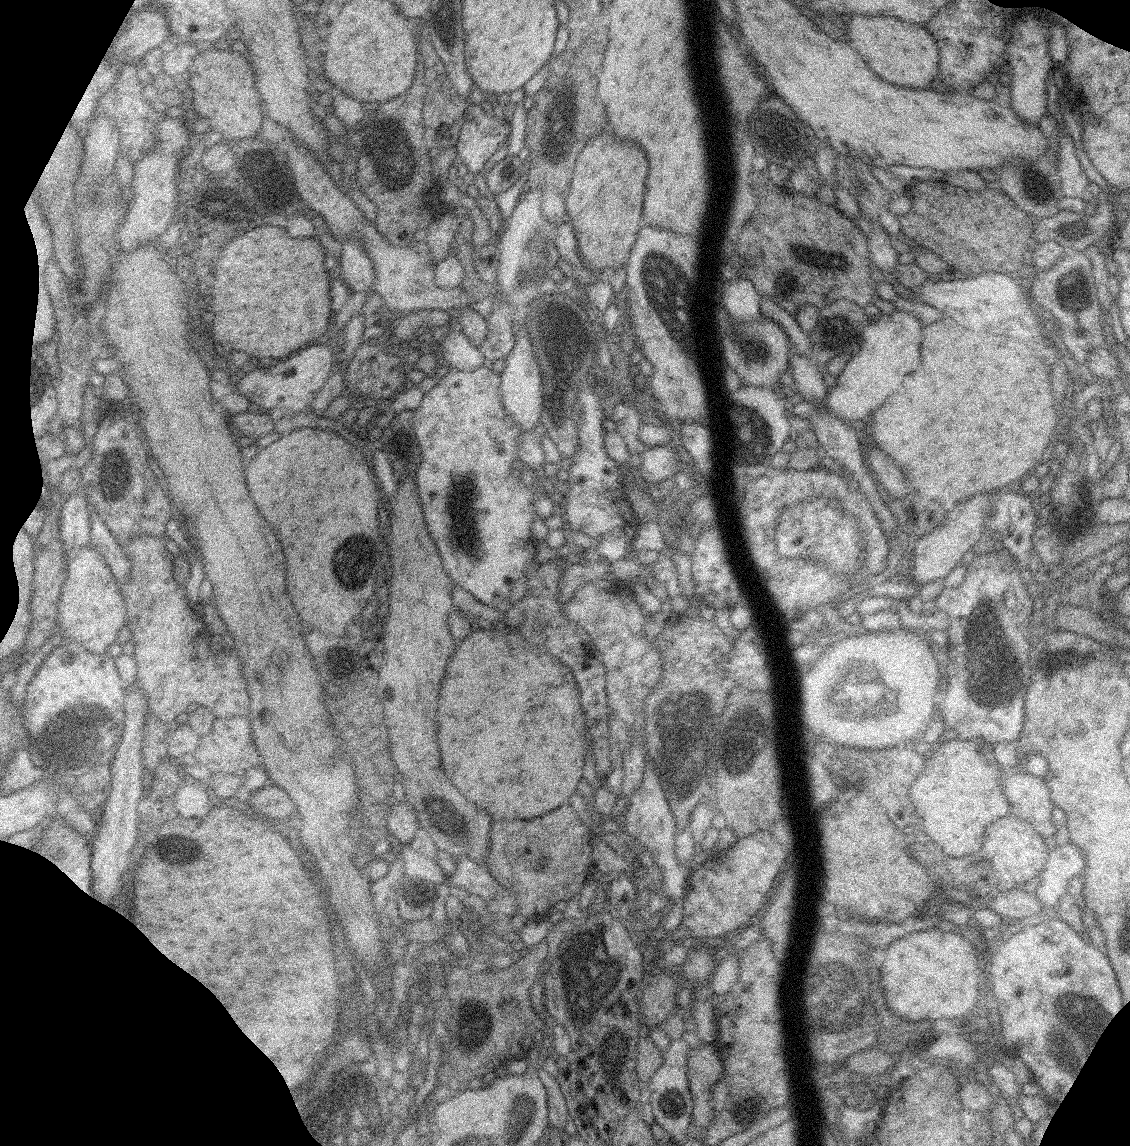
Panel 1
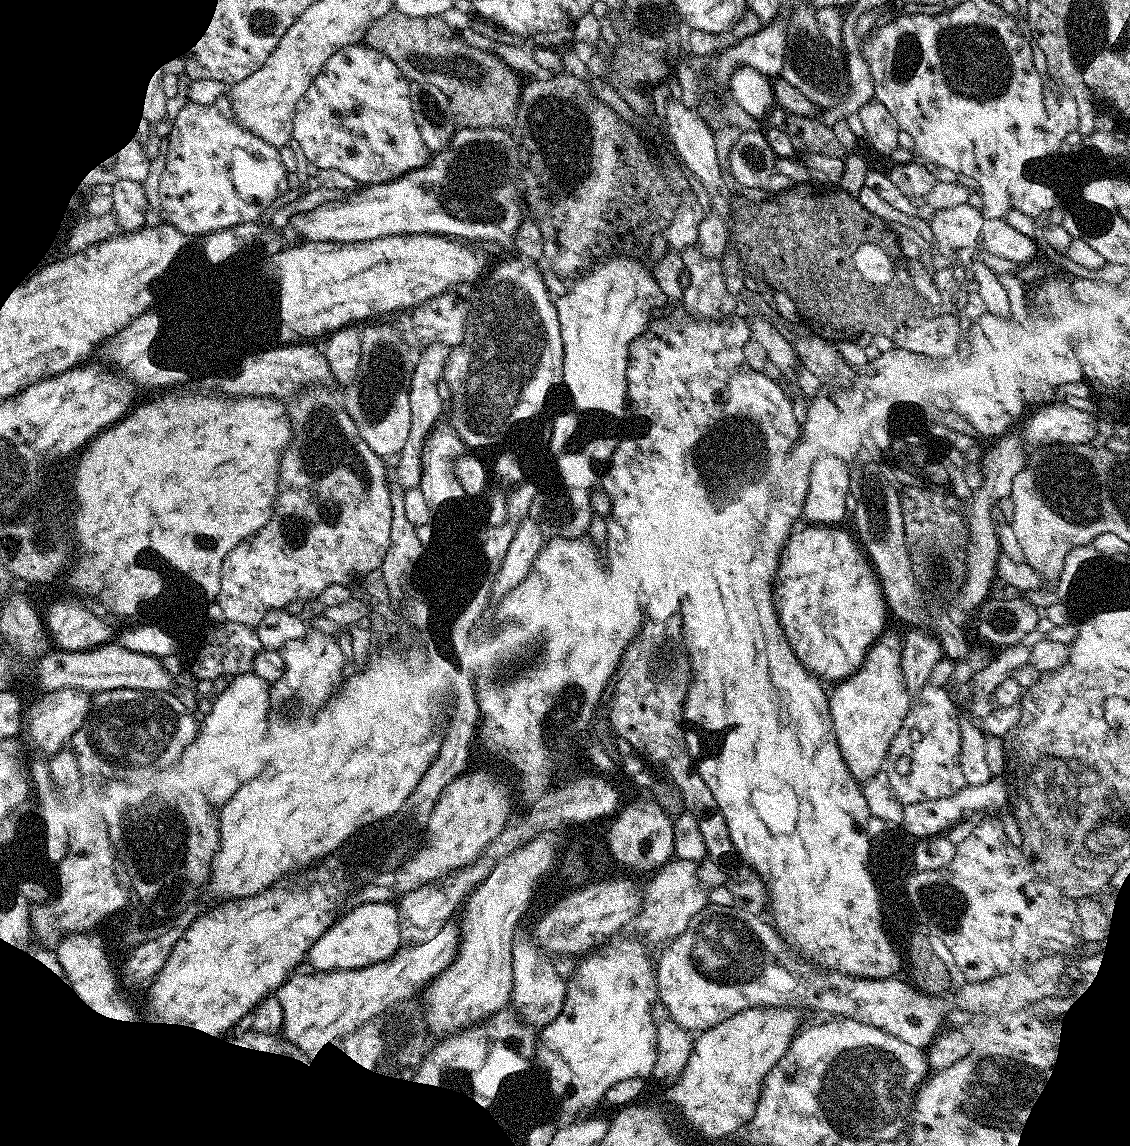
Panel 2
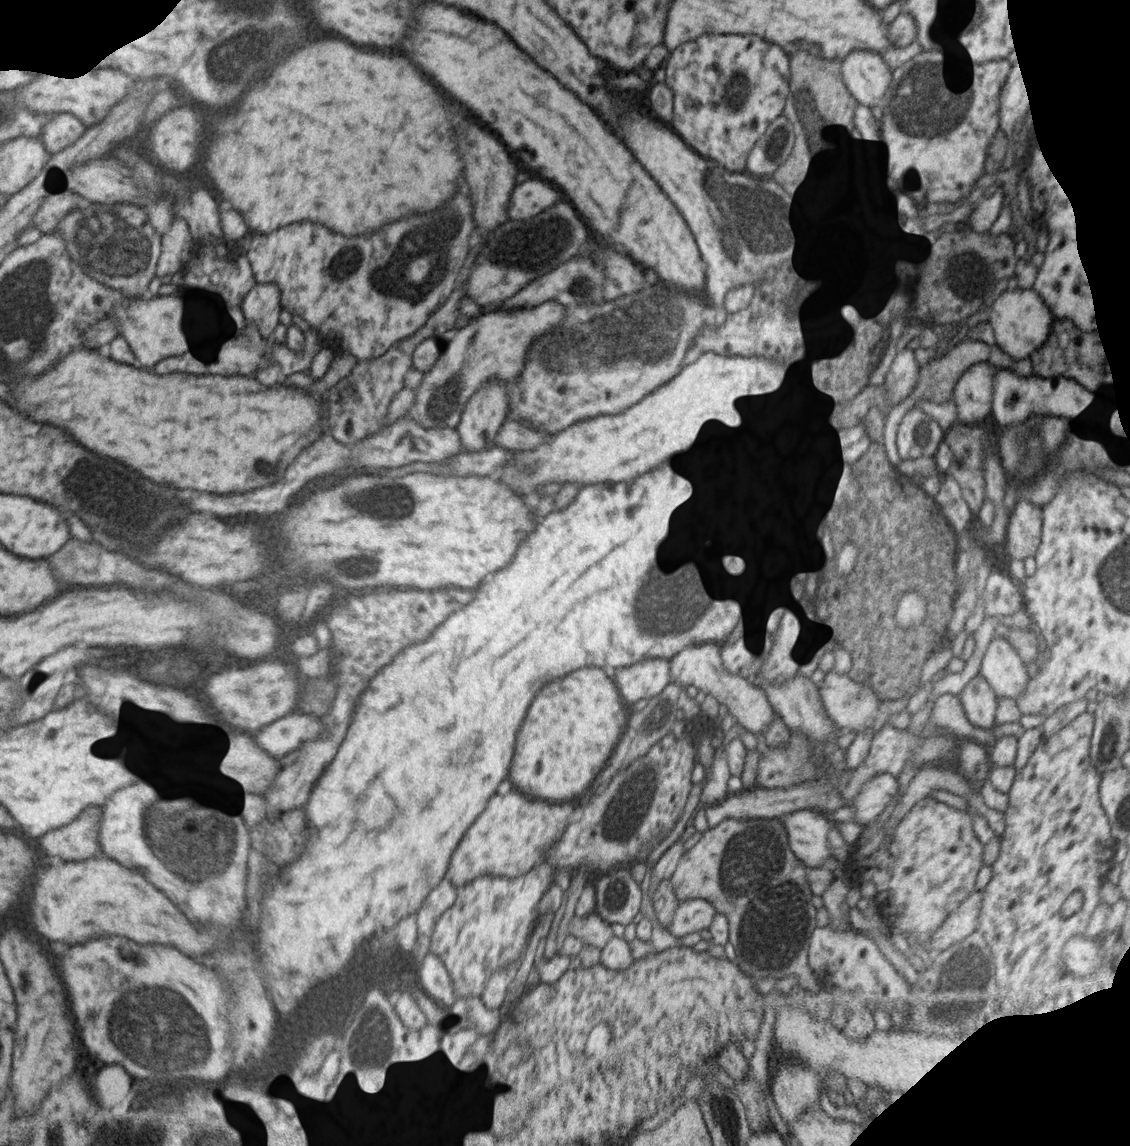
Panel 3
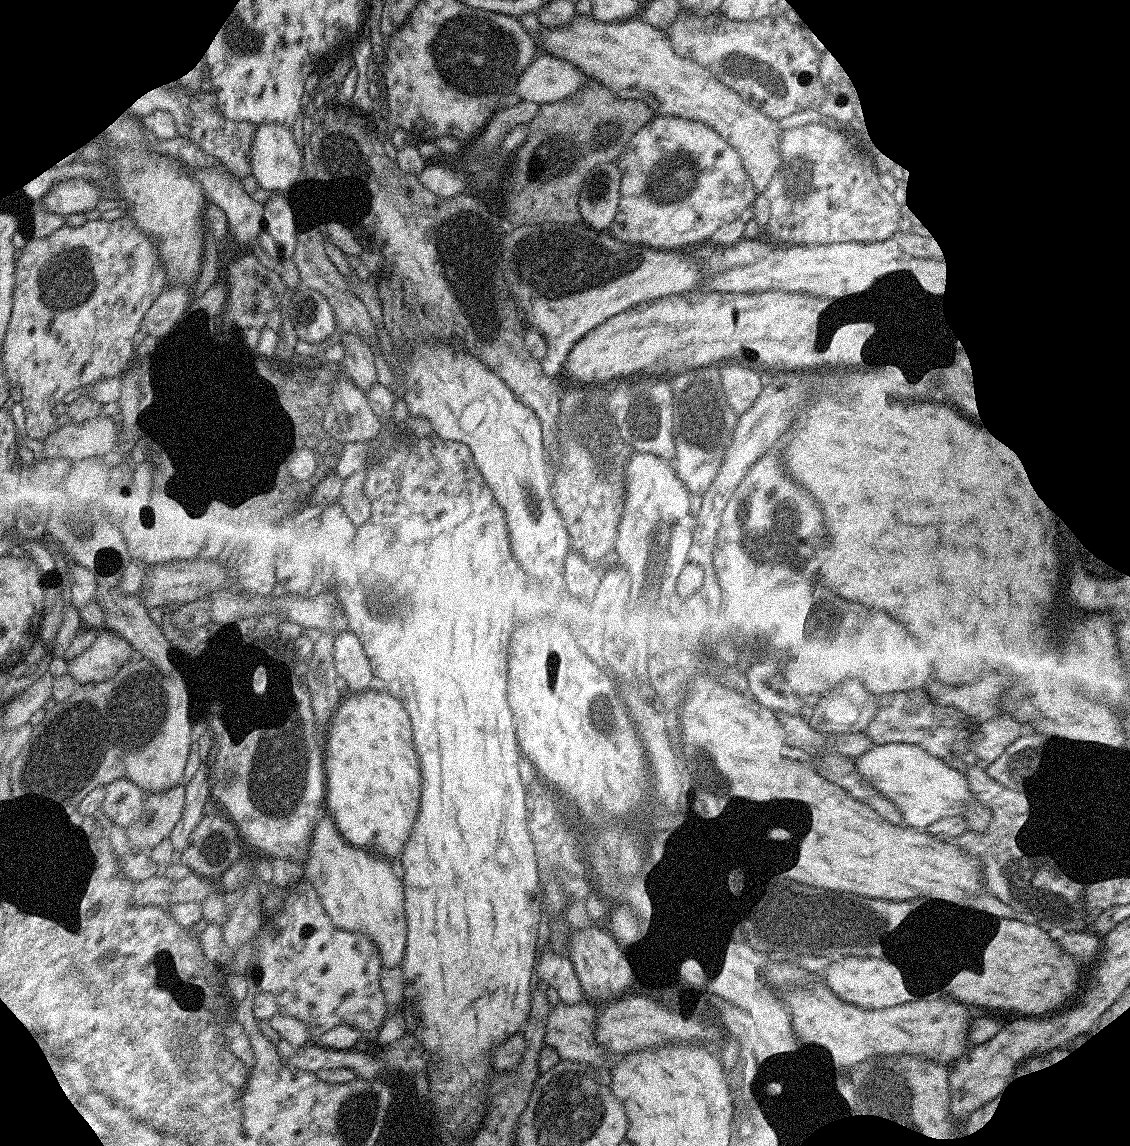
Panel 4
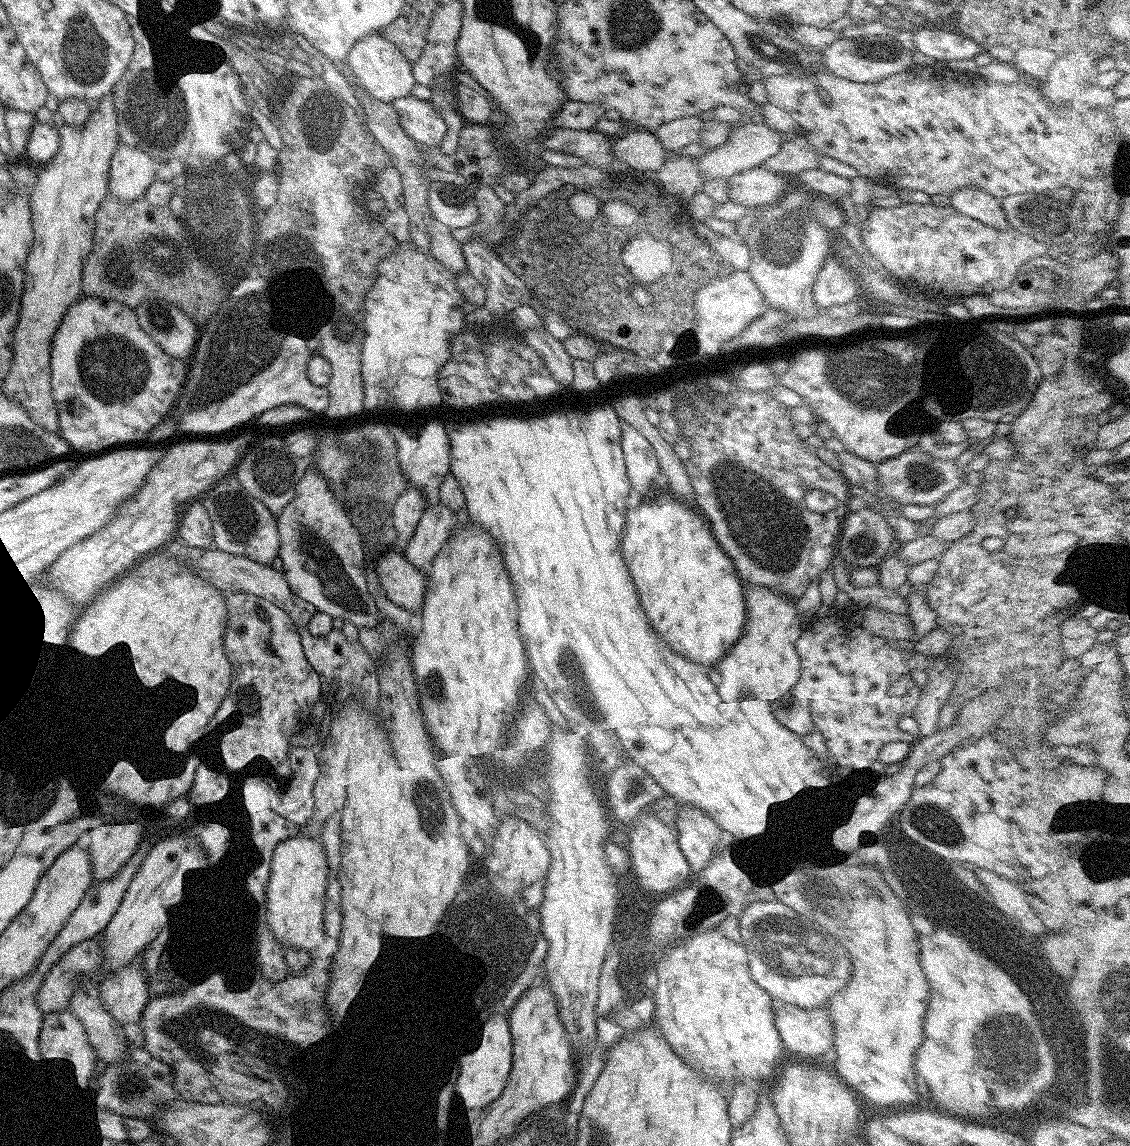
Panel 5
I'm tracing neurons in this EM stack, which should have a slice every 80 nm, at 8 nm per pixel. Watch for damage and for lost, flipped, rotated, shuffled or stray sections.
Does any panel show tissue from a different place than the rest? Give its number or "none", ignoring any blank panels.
1

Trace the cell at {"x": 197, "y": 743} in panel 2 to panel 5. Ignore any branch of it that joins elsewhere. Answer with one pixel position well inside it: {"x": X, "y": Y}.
{"x": 298, "y": 874}

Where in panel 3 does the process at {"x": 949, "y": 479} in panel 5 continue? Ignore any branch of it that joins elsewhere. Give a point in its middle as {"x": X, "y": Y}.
{"x": 664, "y": 903}

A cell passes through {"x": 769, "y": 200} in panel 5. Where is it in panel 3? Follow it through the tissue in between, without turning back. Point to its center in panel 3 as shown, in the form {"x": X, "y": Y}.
{"x": 978, "y": 700}

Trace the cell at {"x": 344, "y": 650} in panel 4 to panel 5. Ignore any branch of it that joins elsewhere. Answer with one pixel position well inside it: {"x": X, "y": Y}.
{"x": 642, "y": 466}

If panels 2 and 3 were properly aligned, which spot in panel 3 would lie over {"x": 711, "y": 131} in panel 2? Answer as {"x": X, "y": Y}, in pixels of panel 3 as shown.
{"x": 916, "y": 391}

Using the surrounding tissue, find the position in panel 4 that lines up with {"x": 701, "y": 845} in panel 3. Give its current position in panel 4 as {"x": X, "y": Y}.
{"x": 184, "y": 741}

